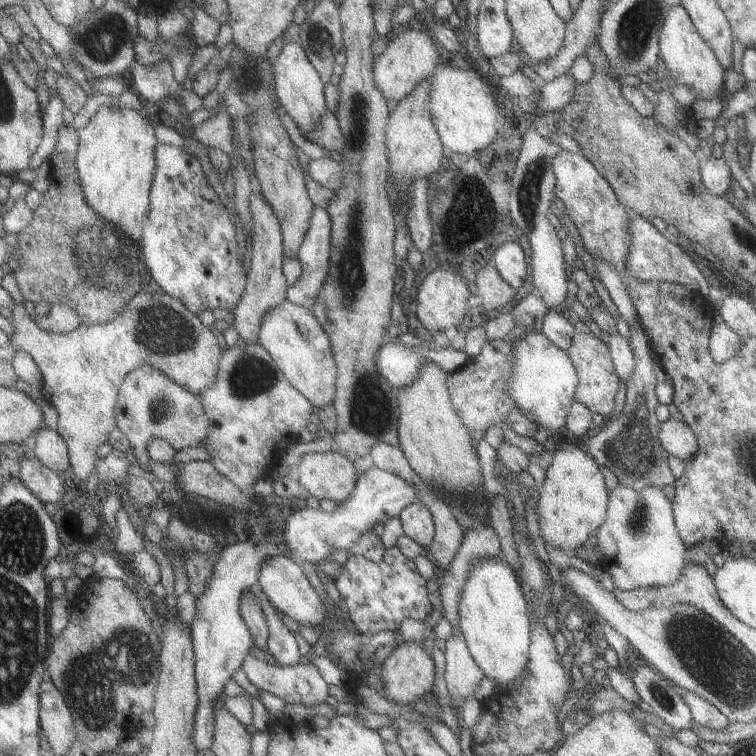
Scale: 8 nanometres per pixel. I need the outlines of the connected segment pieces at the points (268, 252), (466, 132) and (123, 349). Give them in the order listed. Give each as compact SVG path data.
M264 194L253 195L252 208L255 224L252 236L253 258L248 274L247 292L244 293L243 300L239 302L236 309L236 326L242 341L260 343L264 319L272 309L288 300L287 294L291 284L285 273L287 251L285 250L285 236L279 216Z
M446 63L434 70L431 79L432 118L439 137L450 154L472 154L493 144L494 138L500 136L496 128L496 118L498 114L503 114L503 110L498 110L496 104L494 86L484 82L474 72L474 67L467 70L454 69Z
M142 292L137 294L128 305L126 312L106 324L87 325L69 333L57 333L44 330L24 307L16 304L15 332L11 335L12 346L27 350L34 355L43 370L45 387L42 394L59 411L58 429L67 439L71 450L71 463L75 474L86 480L95 474L98 461L103 452L103 444L110 442L112 431L119 426L117 404L121 386L126 377L144 364L152 364L164 371L170 378L187 387L194 394L201 395L208 387L214 386L220 376L220 367L224 351L210 326L200 320L199 314L183 300L171 294Z

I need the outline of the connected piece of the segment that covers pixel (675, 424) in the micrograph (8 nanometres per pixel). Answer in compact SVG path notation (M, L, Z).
M670 417L659 426L658 431L661 447L670 457L676 457L688 462L698 450L696 435L684 422Z

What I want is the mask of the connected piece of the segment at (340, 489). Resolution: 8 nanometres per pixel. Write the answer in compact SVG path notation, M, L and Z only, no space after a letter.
M340 452L304 454L296 464L299 466L298 487L304 487L318 499L329 498L339 503L345 503L355 493L361 477L355 462Z

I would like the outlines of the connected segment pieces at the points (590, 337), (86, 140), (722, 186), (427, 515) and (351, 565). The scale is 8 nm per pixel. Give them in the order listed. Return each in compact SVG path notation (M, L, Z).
M576 330L572 335L571 345L566 351L575 366L578 377L574 395L575 401L587 406L594 415L599 414L607 418L613 416L614 398L620 388L620 381L614 370L607 344L592 333L586 334Z
M116 100L113 106L101 105L86 127L78 131L81 144L77 163L89 205L139 244L151 212L151 194L157 173L160 143L154 126L144 113L126 108Z
M710 156L702 161L699 171L701 176L700 183L710 194L722 195L736 185L736 181L732 177L732 172L724 157Z
M420 501L411 504L399 516L405 526L405 534L423 545L430 546L435 533L432 511Z
M399 546L386 550L381 562L373 562L358 552L350 553L336 584L346 600L351 620L367 637L382 630L395 632L406 619L424 621L432 616L429 580L418 571L416 560L408 558Z

